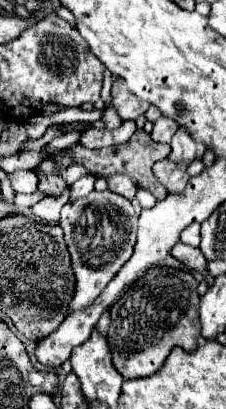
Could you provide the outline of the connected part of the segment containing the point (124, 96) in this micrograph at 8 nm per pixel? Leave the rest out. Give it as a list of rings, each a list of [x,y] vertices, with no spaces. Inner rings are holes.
[[[115,79],[113,81],[113,89],[111,89],[111,97],[113,97],[113,107],[119,111],[121,119],[127,121],[135,121],[139,115],[143,115],[149,109],[149,103],[137,99],[123,83],[123,79]]]

